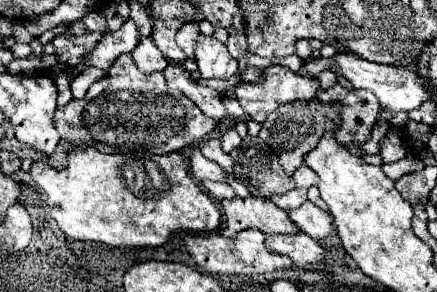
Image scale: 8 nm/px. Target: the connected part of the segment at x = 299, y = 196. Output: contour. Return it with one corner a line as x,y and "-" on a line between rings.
295,188
295,190
287,192
287,194
271,194
271,196
261,196
261,198
271,200
277,208
283,208
283,210
295,210
295,208
299,208
299,206
307,200
307,190

